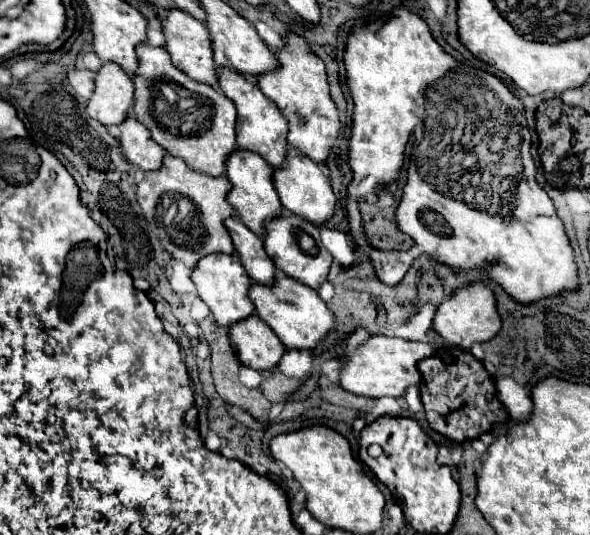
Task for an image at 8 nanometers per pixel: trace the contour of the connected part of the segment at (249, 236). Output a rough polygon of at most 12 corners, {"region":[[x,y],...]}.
{"region":[[238,217],[224,221],[240,263],[256,283],[272,283],[276,267],[262,239]]}

